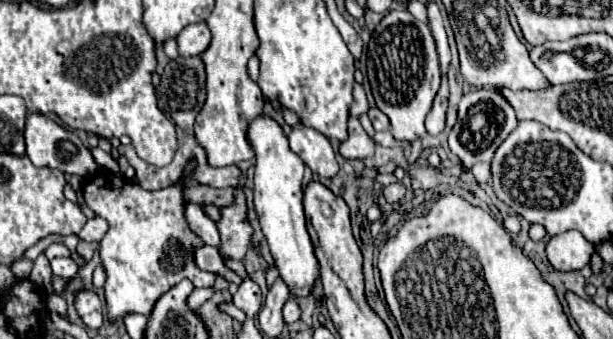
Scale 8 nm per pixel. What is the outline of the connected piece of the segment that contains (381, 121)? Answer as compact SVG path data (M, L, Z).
M372 107L372 109L368 111L368 117L370 117L370 121L372 121L372 125L374 125L376 131L390 129L390 121L388 121L388 117L386 117L378 107Z

